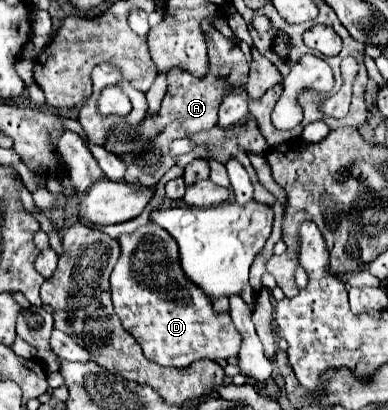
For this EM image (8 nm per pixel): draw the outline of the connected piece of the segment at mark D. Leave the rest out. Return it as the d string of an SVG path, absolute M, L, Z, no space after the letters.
M149 222L145 226L139 226L131 234L123 234L119 238L119 244L121 244L121 258L111 272L113 306L115 306L117 316L121 318L123 328L143 348L147 360L151 360L159 366L187 368L189 364L203 360L203 358L217 360L217 358L229 358L229 356L239 354L241 338L231 322L231 316L227 312L217 314L213 310L211 298L185 276L185 272L179 264L179 246L167 230Z

